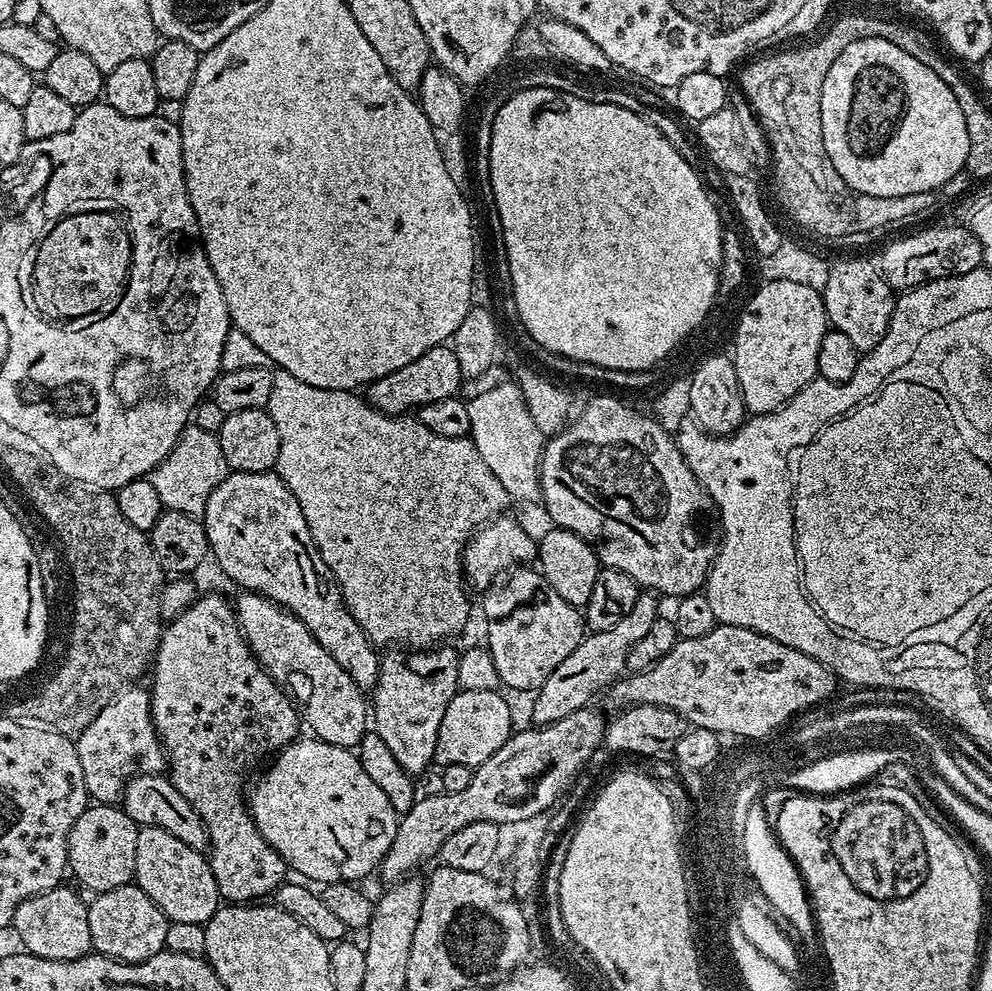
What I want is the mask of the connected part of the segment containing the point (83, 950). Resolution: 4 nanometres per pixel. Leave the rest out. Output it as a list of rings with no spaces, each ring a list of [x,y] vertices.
[[[75,887],[51,888],[37,896],[26,898],[18,906],[11,927],[16,928],[16,936],[21,940],[23,951],[38,958],[51,960],[73,960],[89,955],[93,951],[88,921],[88,904]]]

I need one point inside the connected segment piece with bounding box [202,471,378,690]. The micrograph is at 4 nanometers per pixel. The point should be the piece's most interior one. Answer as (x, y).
(257, 533)

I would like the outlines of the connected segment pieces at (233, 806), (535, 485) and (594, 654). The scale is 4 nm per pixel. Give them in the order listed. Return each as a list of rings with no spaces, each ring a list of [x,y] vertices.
[[[216,592],[209,596],[197,595],[186,611],[167,621],[156,645],[150,676],[151,672],[152,725],[164,746],[166,772],[178,794],[194,806],[198,818],[202,818],[206,826],[206,859],[212,867],[221,897],[228,902],[256,902],[271,897],[279,884],[285,883],[287,876],[284,875],[289,875],[290,869],[278,850],[262,838],[253,822],[244,783],[251,768],[258,767],[264,759],[275,757],[301,735],[302,717],[297,705],[291,695],[261,668],[240,632],[235,607]]]
[[[512,380],[500,383],[487,393],[468,400],[467,410],[471,426],[469,437],[508,496],[513,501],[539,501],[540,462],[546,436],[534,422],[519,383]]]
[[[641,591],[638,602],[634,602],[634,607],[630,609],[630,614],[626,614],[626,618],[620,619],[610,630],[585,635],[578,650],[574,650],[574,654],[570,654],[570,658],[566,658],[566,662],[562,662],[562,666],[558,666],[558,670],[554,670],[554,674],[550,674],[550,678],[546,678],[546,682],[536,692],[533,725],[553,724],[566,718],[566,714],[574,714],[574,710],[589,707],[593,703],[592,699],[603,688],[604,691],[611,689],[621,679],[628,667],[630,646],[634,646],[638,638],[645,636],[658,619],[655,599],[657,597],[651,591]]]

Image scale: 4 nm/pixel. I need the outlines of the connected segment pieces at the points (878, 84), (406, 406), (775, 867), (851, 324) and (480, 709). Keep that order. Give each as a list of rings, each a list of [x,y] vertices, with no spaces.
[[[862,38],[850,42],[838,58],[830,66],[826,73],[826,82],[822,82],[824,91],[824,122],[826,147],[832,151],[832,161],[840,167],[840,172],[845,172],[848,180],[854,181],[855,192],[870,194],[874,198],[902,198],[902,194],[922,194],[923,192],[936,192],[940,187],[951,185],[955,176],[961,175],[965,171],[970,154],[970,134],[966,134],[966,117],[962,115],[962,106],[958,106],[958,98],[954,98],[954,90],[938,78],[930,66],[925,66],[923,62],[918,62],[918,58],[906,54],[902,46],[894,46],[894,42],[886,42],[886,38]]]
[[[441,346],[426,350],[422,358],[414,358],[414,362],[402,366],[402,370],[394,370],[394,374],[386,374],[373,384],[367,385],[366,399],[373,408],[385,412],[387,416],[402,416],[430,402],[439,402],[442,398],[457,395],[461,391],[463,380],[464,376],[454,348]]]
[[[760,802],[752,805],[747,811],[744,848],[747,875],[752,880],[756,879],[757,886],[755,887],[759,895],[763,899],[765,896],[772,903],[770,906],[772,912],[782,914],[790,920],[795,930],[798,930],[801,945],[812,943],[815,945],[818,940],[818,929],[808,889],[804,886],[804,880],[796,868],[796,863],[789,858],[788,852],[781,846],[775,831],[768,826],[766,814]]]
[[[868,260],[835,261],[829,270],[822,295],[829,325],[835,331],[846,334],[846,338],[854,342],[861,354],[872,352],[874,346],[882,342],[894,314],[897,293],[888,285],[873,261],[872,264]]]
[[[496,688],[457,690],[454,698],[450,698],[450,706],[446,706],[446,714],[442,717],[442,726],[438,726],[437,765],[457,764],[474,770],[511,738],[514,731],[512,705],[498,693]]]

